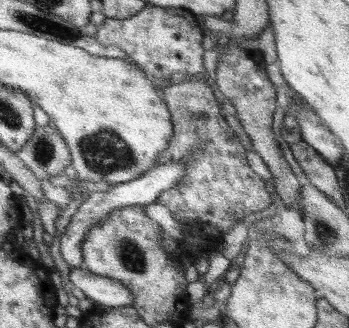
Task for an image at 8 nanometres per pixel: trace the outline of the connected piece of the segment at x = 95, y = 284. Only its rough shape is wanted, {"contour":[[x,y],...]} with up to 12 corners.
{"contour":[[70,268],[69,281],[102,307],[133,305],[119,281]]}

